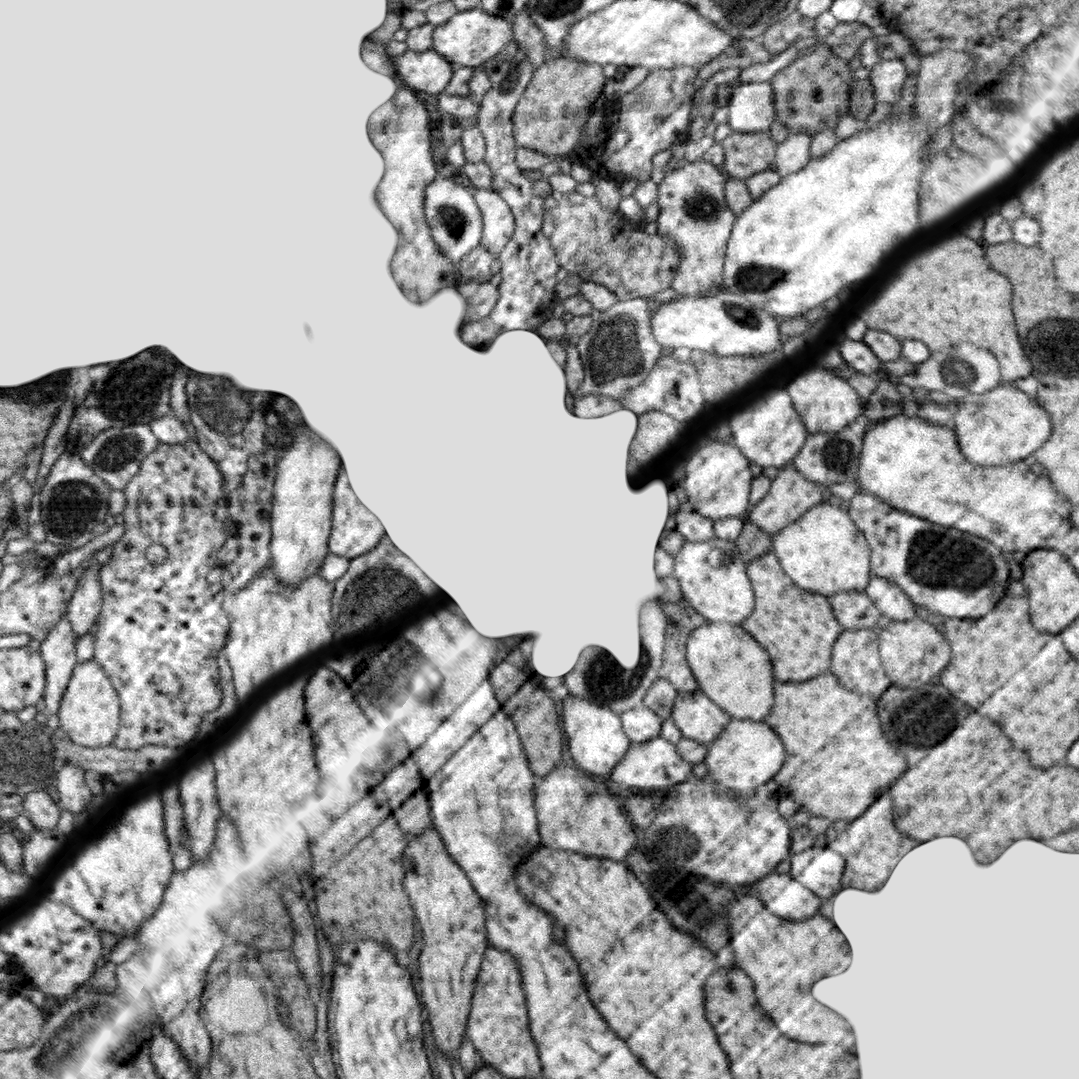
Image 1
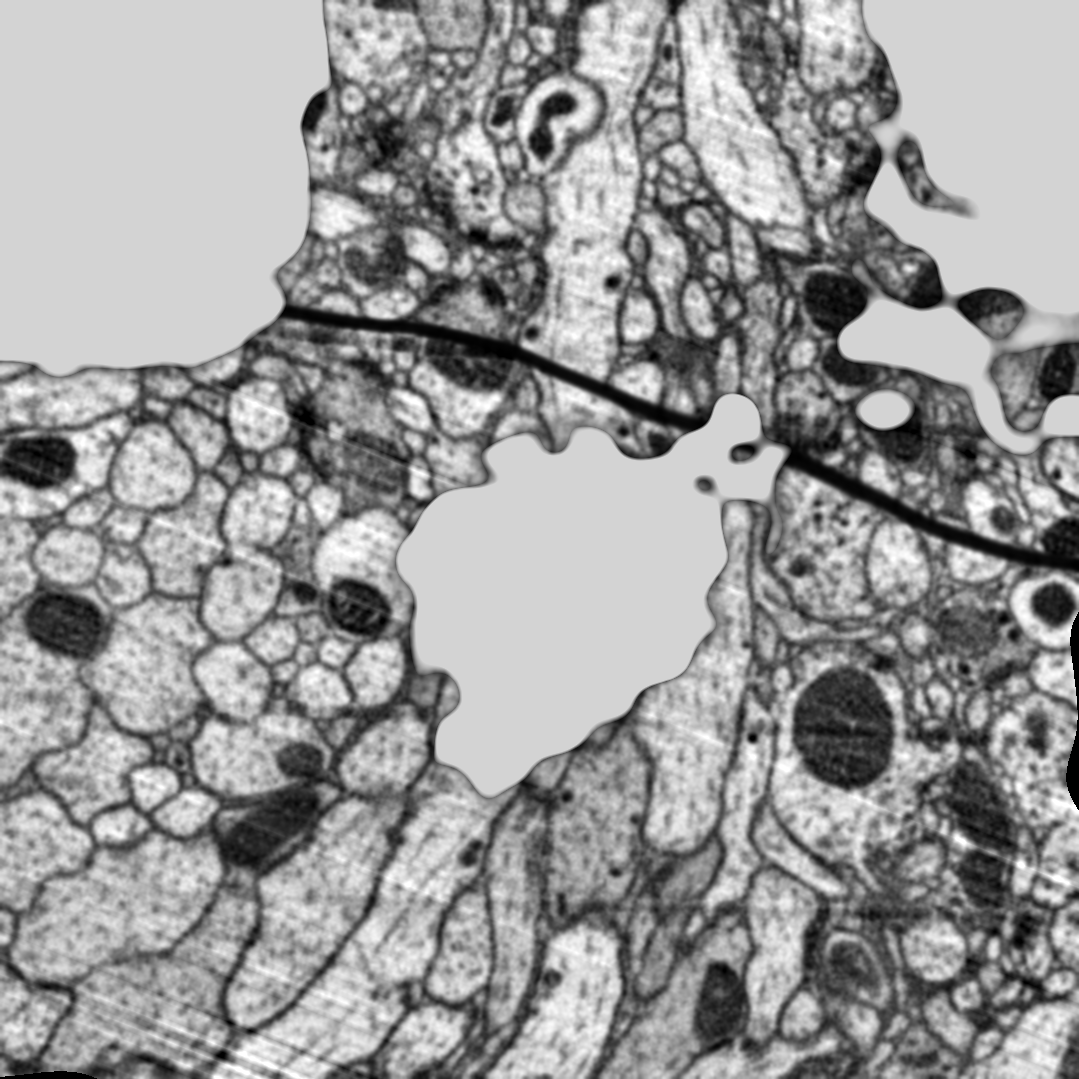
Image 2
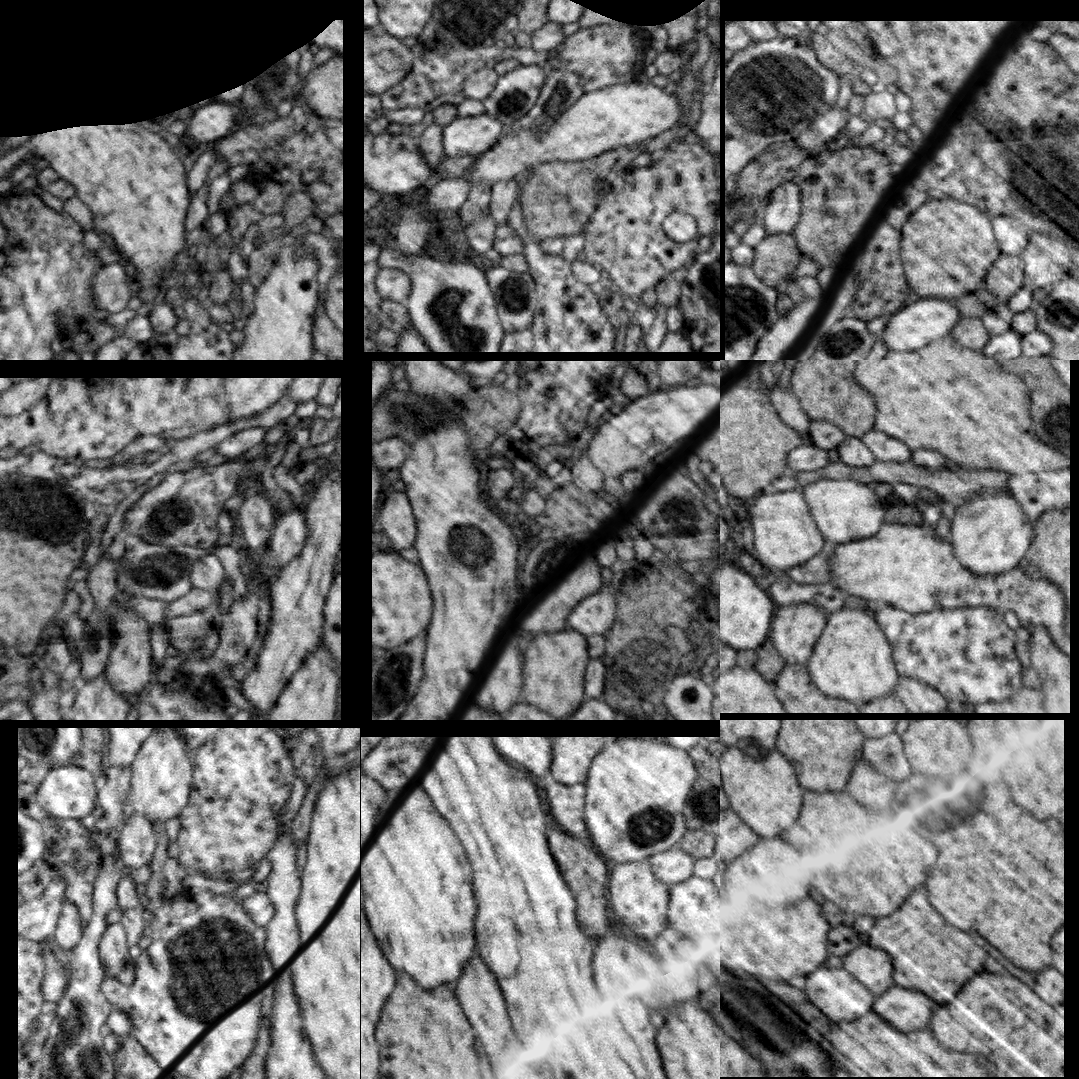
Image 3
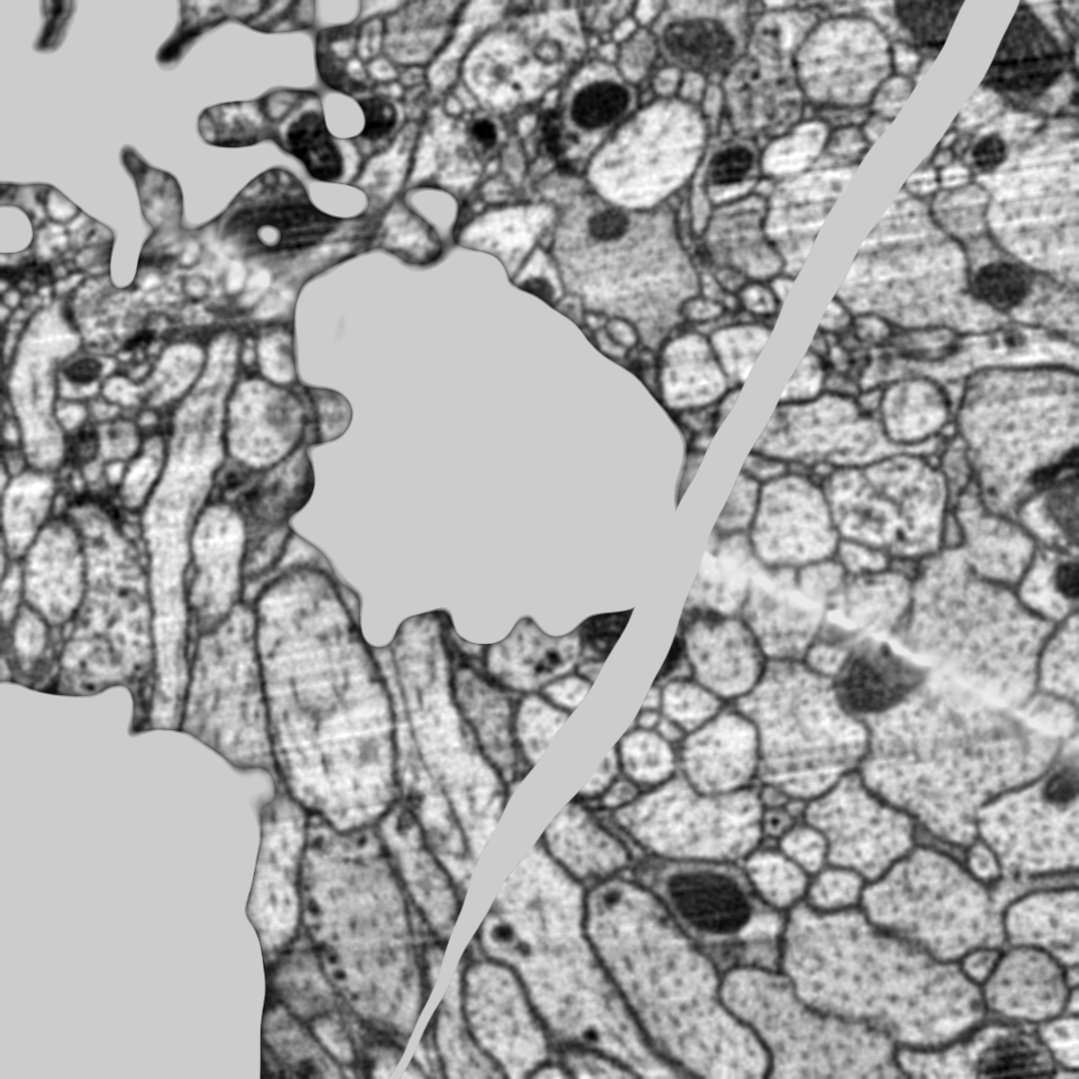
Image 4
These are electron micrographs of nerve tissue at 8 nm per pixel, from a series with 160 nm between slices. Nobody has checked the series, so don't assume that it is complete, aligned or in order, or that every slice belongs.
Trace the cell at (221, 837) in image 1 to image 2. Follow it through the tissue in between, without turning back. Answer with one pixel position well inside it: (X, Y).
(774, 843)

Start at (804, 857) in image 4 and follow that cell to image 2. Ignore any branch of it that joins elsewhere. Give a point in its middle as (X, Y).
(151, 785)

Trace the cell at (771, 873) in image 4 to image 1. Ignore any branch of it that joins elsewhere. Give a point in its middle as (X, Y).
(782, 895)

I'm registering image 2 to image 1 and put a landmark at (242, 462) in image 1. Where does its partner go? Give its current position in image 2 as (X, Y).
(736, 375)

